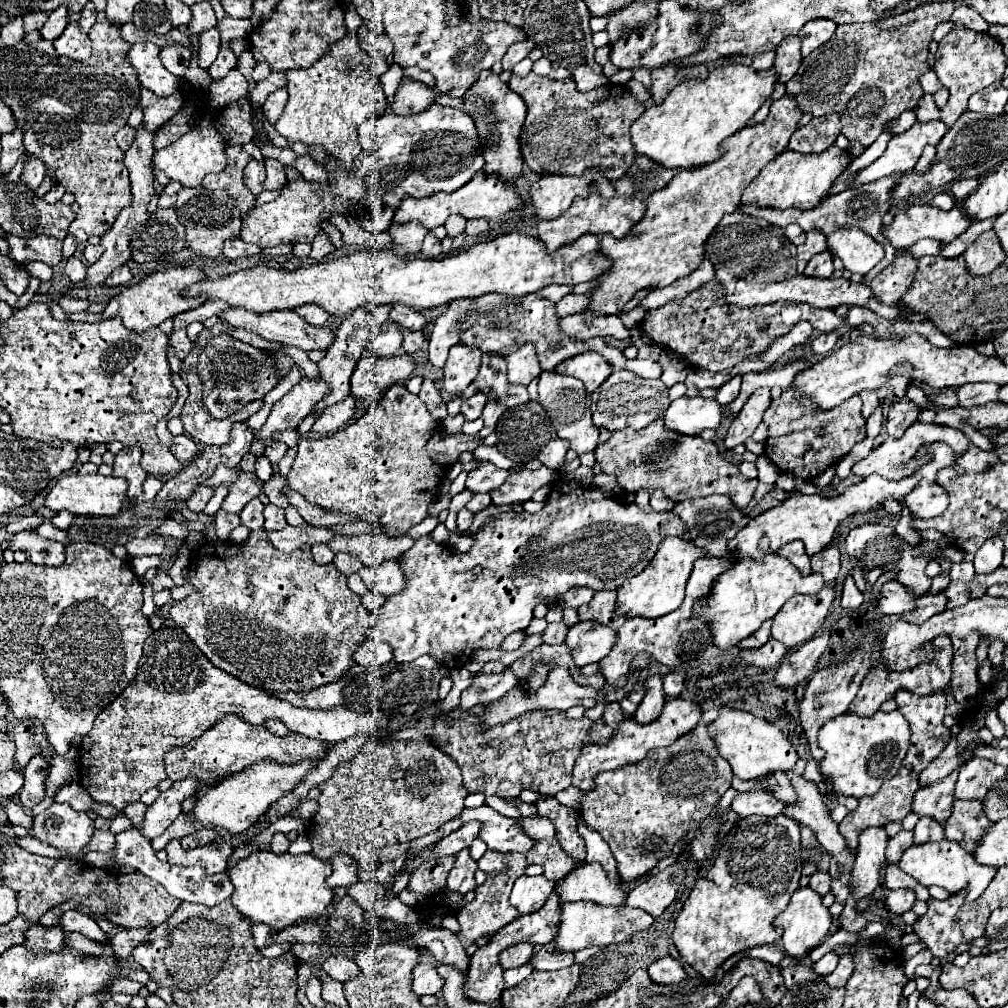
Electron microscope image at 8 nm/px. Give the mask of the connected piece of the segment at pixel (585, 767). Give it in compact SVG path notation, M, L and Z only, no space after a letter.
M671 699L671 701L665 703L663 713L659 715L659 719L655 719L653 723L639 725L639 723L635 723L631 719L621 721L607 745L599 745L599 743L587 743L587 745L583 745L579 757L575 759L575 765L573 765L571 785L575 785L581 791L591 789L593 779L595 779L595 775L599 771L611 771L611 769L617 769L621 765L639 763L647 755L649 749L653 749L653 747L667 747L677 737L681 737L683 733L687 733L689 729L693 729L697 725L699 717L701 717L701 711L699 711L697 703L685 701L685 699Z

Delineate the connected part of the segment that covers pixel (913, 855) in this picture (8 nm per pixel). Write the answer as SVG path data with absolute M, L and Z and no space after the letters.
M947 839L937 841L937 843L927 843L927 845L911 845L903 853L903 857L899 861L899 867L905 873L909 873L911 877L915 877L925 887L937 885L937 887L947 889L951 895L965 893L965 901L967 903L969 901L975 901L987 889L987 885L991 883L991 879L997 873L995 867L975 863L975 859L973 859L971 853L967 853L955 841L947 841Z

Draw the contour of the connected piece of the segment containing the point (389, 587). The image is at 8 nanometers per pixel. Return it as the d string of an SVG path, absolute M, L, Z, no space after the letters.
M387 559L375 567L363 567L359 571L359 575L361 575L361 579L369 591L377 591L385 597L399 593L405 585L405 577L401 573L401 567L393 559Z

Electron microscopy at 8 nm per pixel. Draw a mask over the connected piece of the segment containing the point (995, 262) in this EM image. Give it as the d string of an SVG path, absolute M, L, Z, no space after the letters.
M995 231L981 233L975 243L971 243L965 253L965 263L971 275L989 275L995 267L999 267L1005 259L1005 253L999 245L999 239Z

